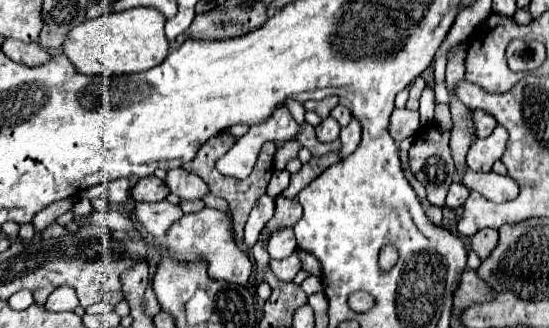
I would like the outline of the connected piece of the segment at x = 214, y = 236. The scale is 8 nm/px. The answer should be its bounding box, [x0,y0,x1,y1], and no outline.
[166,207,252,285]

